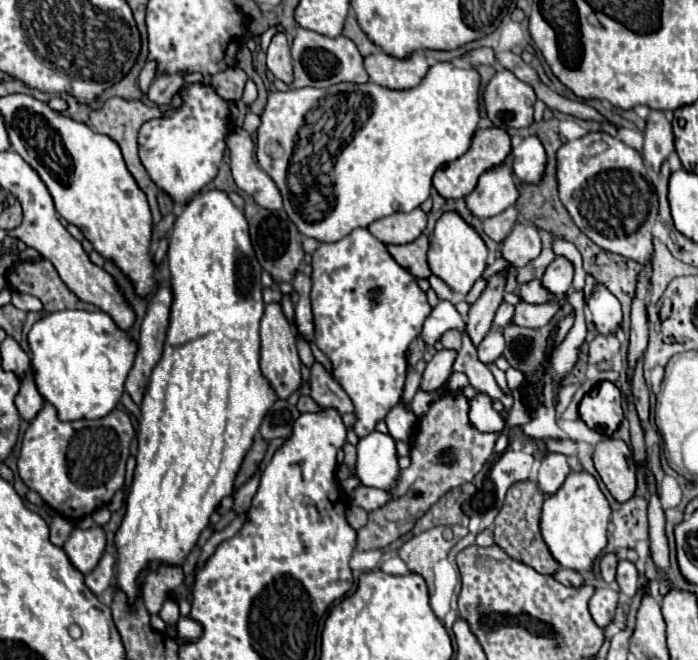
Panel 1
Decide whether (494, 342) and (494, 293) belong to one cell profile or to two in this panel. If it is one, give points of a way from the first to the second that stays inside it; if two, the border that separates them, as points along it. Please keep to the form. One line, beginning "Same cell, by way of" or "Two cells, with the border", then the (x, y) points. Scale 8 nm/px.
Two cells, with the border (477, 346), (480, 345), (482, 339), (485, 339), (485, 336), (488, 334), (488, 331), (490, 331), (490, 329), (493, 326)

